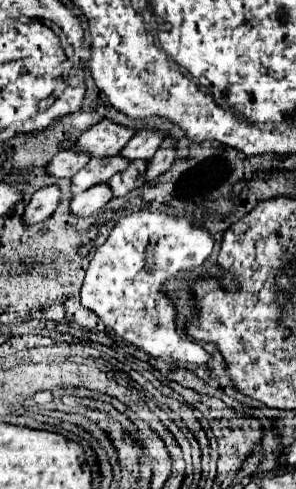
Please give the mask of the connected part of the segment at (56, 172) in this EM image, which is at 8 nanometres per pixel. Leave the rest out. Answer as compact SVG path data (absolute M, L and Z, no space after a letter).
M64 149L64 151L58 151L50 163L46 165L46 175L50 177L74 177L90 159L84 159L84 155L72 155L72 149Z

